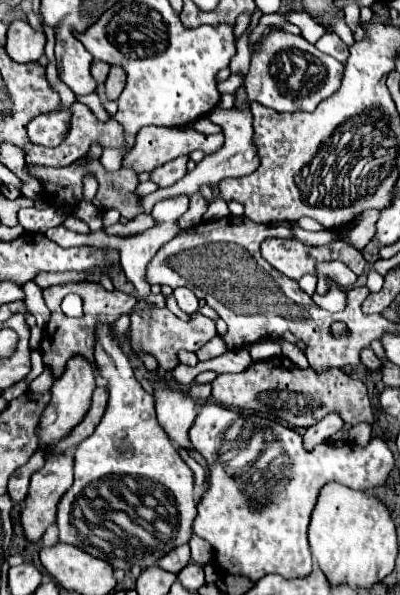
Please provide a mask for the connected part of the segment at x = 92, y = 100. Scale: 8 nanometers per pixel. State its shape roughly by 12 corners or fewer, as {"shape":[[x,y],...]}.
{"shape":[[77,96],[77,102],[85,104],[101,122],[109,120],[99,96]]}

